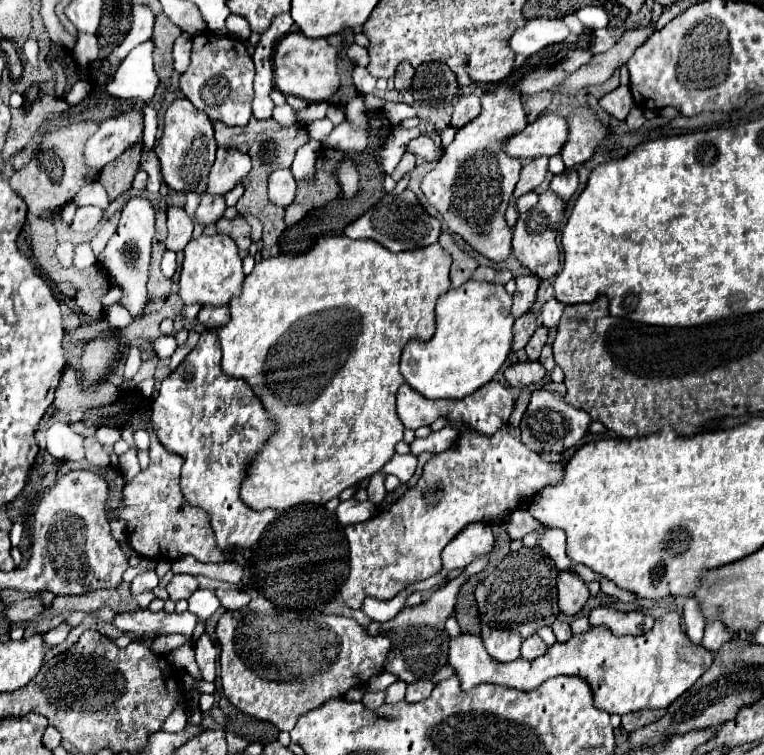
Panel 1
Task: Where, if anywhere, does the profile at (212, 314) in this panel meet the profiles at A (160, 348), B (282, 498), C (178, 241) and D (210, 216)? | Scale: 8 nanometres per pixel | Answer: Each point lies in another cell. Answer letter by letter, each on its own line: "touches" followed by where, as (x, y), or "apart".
A: apart
B: touches (227, 320)
C: apart
D: apart

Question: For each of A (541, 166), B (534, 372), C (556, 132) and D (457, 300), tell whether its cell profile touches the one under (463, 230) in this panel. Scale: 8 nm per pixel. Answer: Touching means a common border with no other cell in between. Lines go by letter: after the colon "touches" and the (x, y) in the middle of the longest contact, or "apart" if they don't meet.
A: touches (517, 182)
B: apart
C: touches (508, 137)
D: apart

